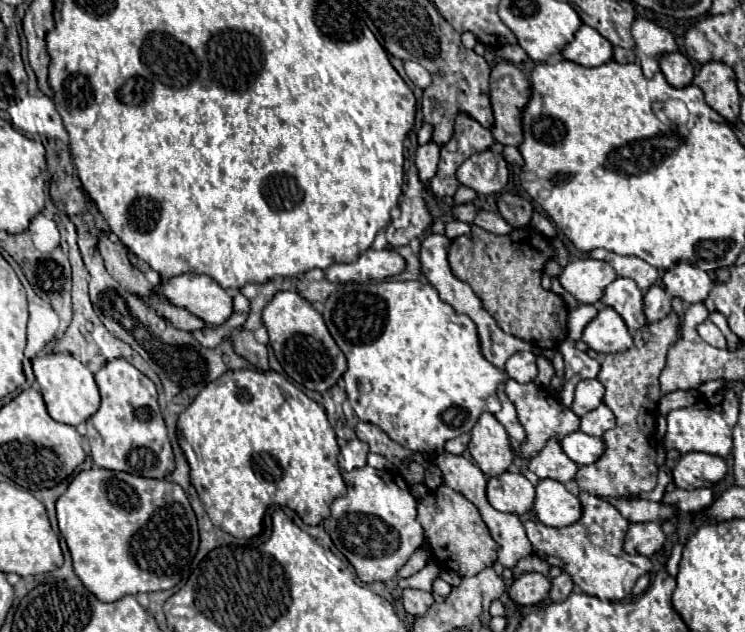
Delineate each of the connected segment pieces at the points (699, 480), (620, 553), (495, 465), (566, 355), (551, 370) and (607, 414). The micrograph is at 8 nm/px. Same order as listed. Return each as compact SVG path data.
M689 452L679 458L671 470L673 484L683 490L695 490L705 486L715 486L727 474L727 464L723 458L703 452Z
M579 492L579 502L583 506L581 518L565 528L549 528L539 520L527 520L525 530L529 542L537 556L543 556L549 562L553 556L559 558L565 572L571 574L573 582L591 596L601 600L623 600L631 594L637 578L651 570L651 560L647 556L631 556L623 550L623 538L629 526L629 520L621 516L621 512L599 496L591 496L587 492Z
M489 412L481 414L471 430L469 452L475 464L487 476L499 476L513 464L513 446L507 430Z
M567 338L565 342L561 342L559 346L561 354L563 354L563 360L565 360L565 384L563 384L563 390L559 392L559 402L565 406L565 408L571 408L573 404L573 392L575 392L575 386L577 382L585 380L585 378L595 378L597 372L599 372L599 362L589 358L585 352L579 352L575 346L573 346L573 340Z
M539 356L539 358L537 358L537 366L539 366L539 376L535 378L535 382L547 388L547 386L551 384L551 378L555 376L555 366L553 366L553 362L551 362L549 358L545 358L545 356Z
M601 404L599 408L587 412L583 418L581 418L581 426L579 430L589 434L589 436L603 436L609 428L615 426L615 418L613 418L613 412Z

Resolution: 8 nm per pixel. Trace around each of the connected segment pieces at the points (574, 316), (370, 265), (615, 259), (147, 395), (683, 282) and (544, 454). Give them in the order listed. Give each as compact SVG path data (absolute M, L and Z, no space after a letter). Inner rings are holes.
M579 304L575 308L569 308L569 336L573 340L579 340L581 338L581 332L583 328L597 316L597 306L593 304Z
M369 248L359 256L353 264L333 264L325 270L325 278L331 284L337 282L367 282L367 280L383 280L399 274L405 268L403 258L395 250L373 250Z
M593 250L589 252L591 258L597 258L597 260L605 260L609 262L617 276L623 276L623 278L631 278L637 282L639 290L641 292L647 292L659 278L659 272L657 268L653 268L651 264L643 262L641 258L635 258L635 256L619 256L615 252L609 252L609 250Z
M125 358L107 361L97 374L95 371L100 364L85 364L95 374L95 382L101 392L101 406L97 414L87 420L87 442L91 446L91 458L97 466L107 470L123 470L145 478L169 476L175 468L175 462L165 422L157 404L155 384Z
M677 262L673 268L665 270L661 276L665 290L671 296L681 298L685 304L703 302L713 288L713 280L705 270L697 270L697 266L691 266L687 262Z
M549 438L547 446L531 458L529 470L535 472L539 478L553 478L557 482L569 482L575 478L577 464L567 458L567 454L561 450L561 444L557 438Z

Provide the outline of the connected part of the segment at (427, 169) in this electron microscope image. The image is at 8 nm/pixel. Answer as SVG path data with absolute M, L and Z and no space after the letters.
M427 142L423 146L417 148L417 170L419 170L419 178L421 182L429 182L429 178L433 178L435 170L437 170L437 162L439 162L439 148L435 142Z

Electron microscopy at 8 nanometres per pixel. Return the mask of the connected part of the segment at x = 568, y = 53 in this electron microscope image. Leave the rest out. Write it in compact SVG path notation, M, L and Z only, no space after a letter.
M581 26L575 32L575 38L561 48L561 58L581 64L581 66L601 66L611 60L613 48L611 44L591 26Z

